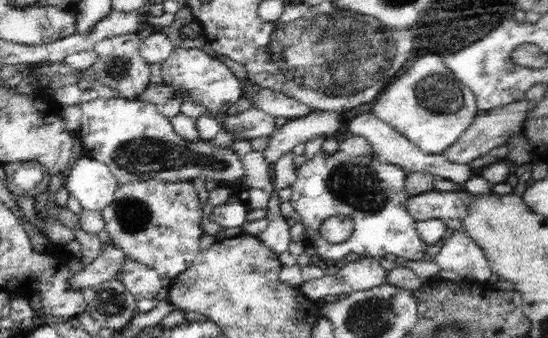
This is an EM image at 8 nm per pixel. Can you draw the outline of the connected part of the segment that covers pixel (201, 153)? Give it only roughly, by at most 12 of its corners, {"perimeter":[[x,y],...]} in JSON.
{"perimeter":[[81,103],[76,137],[119,184],[244,183],[214,139],[186,141],[161,106]]}

